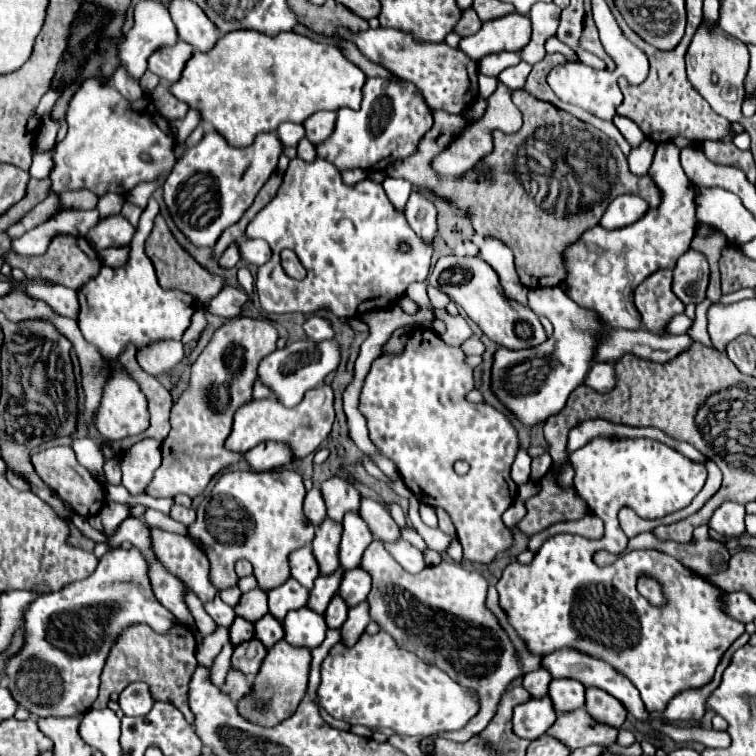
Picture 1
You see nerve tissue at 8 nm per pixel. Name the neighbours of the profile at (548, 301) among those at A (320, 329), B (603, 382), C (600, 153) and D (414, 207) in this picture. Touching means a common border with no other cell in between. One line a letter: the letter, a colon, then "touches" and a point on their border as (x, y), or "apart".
A: apart
B: touches (586, 373)
C: touches (544, 286)
D: apart

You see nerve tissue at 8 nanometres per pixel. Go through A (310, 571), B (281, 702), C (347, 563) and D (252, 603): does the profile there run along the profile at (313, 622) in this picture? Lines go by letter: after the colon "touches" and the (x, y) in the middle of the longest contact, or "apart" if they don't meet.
A: apart
B: touches (294, 646)
C: apart
D: apart

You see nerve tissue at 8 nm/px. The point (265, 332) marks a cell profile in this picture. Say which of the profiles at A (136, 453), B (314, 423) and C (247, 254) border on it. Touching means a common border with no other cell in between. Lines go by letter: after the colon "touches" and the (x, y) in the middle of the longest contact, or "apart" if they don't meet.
A: touches (155, 469)
B: touches (231, 429)
C: apart

